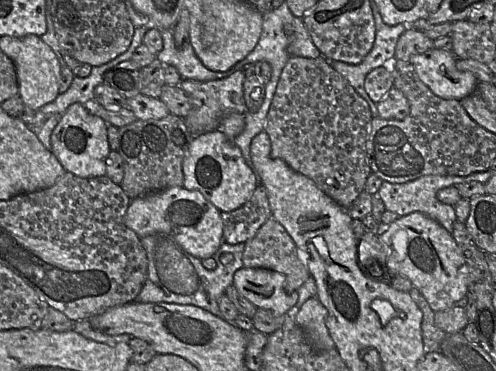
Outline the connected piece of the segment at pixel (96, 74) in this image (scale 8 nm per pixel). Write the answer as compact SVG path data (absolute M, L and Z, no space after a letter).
M150 22L146 26L135 28L131 44L124 53L106 64L92 67L88 77L79 78L75 76L71 86L66 92L60 93L53 102L44 105L39 110L47 116L54 114L62 115L73 103L80 103L85 106L86 103L94 100L94 90L96 86L104 83L105 72L122 61L130 60L135 49L142 44L143 37L147 30L152 27L155 27L155 24Z

